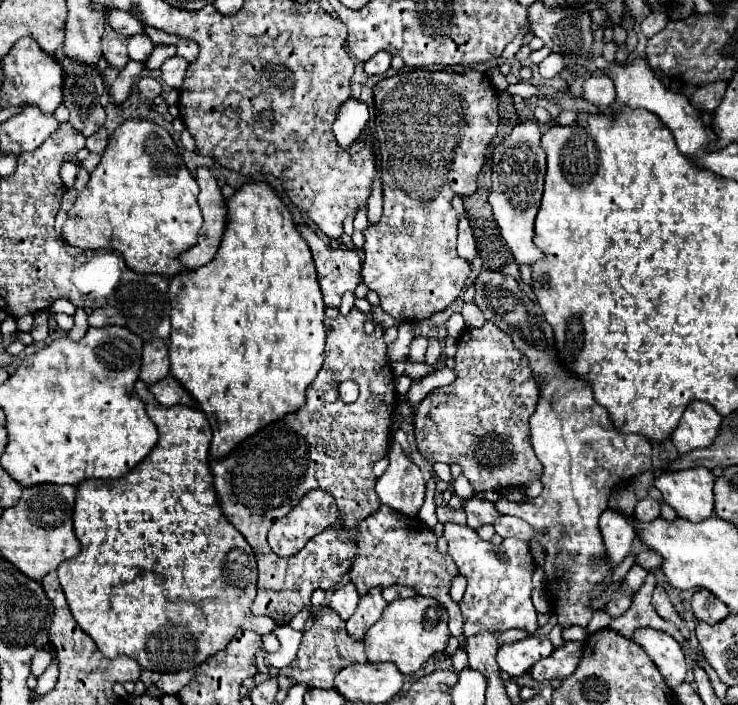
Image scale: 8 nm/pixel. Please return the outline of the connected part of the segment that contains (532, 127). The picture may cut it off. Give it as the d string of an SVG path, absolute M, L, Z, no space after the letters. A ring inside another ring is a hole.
M526 120L492 150L492 190L490 190L490 206L494 218L500 226L500 234L506 240L510 252L514 254L516 264L532 266L532 262L540 262L544 256L542 250L532 242L534 238L534 218L540 208L544 172L546 172L546 154L540 148L540 128L534 120Z

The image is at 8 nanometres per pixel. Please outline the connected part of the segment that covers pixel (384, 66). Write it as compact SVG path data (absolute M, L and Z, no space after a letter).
M384 50L374 54L374 58L370 58L366 64L364 64L364 70L374 76L374 74L384 74L388 68L390 68L390 62L392 62L392 54L386 54Z

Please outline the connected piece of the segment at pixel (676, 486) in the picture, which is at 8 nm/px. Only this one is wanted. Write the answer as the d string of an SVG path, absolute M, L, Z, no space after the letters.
M690 468L680 472L660 474L654 486L662 492L666 504L670 504L676 514L690 522L702 522L714 512L712 494L714 476L706 468Z

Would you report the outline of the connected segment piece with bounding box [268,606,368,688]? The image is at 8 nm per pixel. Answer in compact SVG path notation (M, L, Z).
M322 606L318 610L320 612L314 616L312 628L308 632L304 632L304 638L302 638L302 644L300 644L300 650L298 650L294 662L286 668L274 668L268 664L268 670L272 672L272 676L284 674L288 678L294 678L298 684L316 686L316 688L332 688L336 674L344 666L350 666L356 662L360 662L360 664L368 662L366 652L364 652L364 640L350 638L348 630L346 630L346 622L342 618L338 618L338 614L334 614L334 610L330 610L330 606Z

